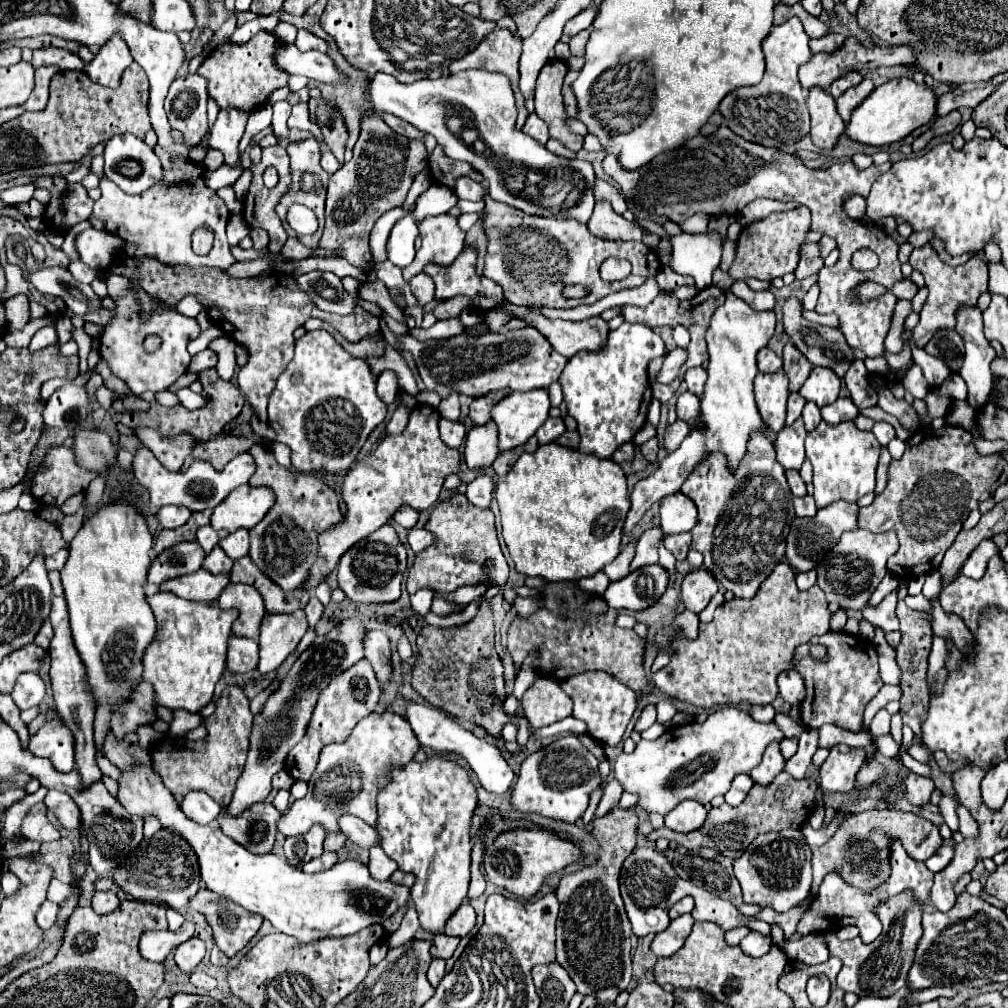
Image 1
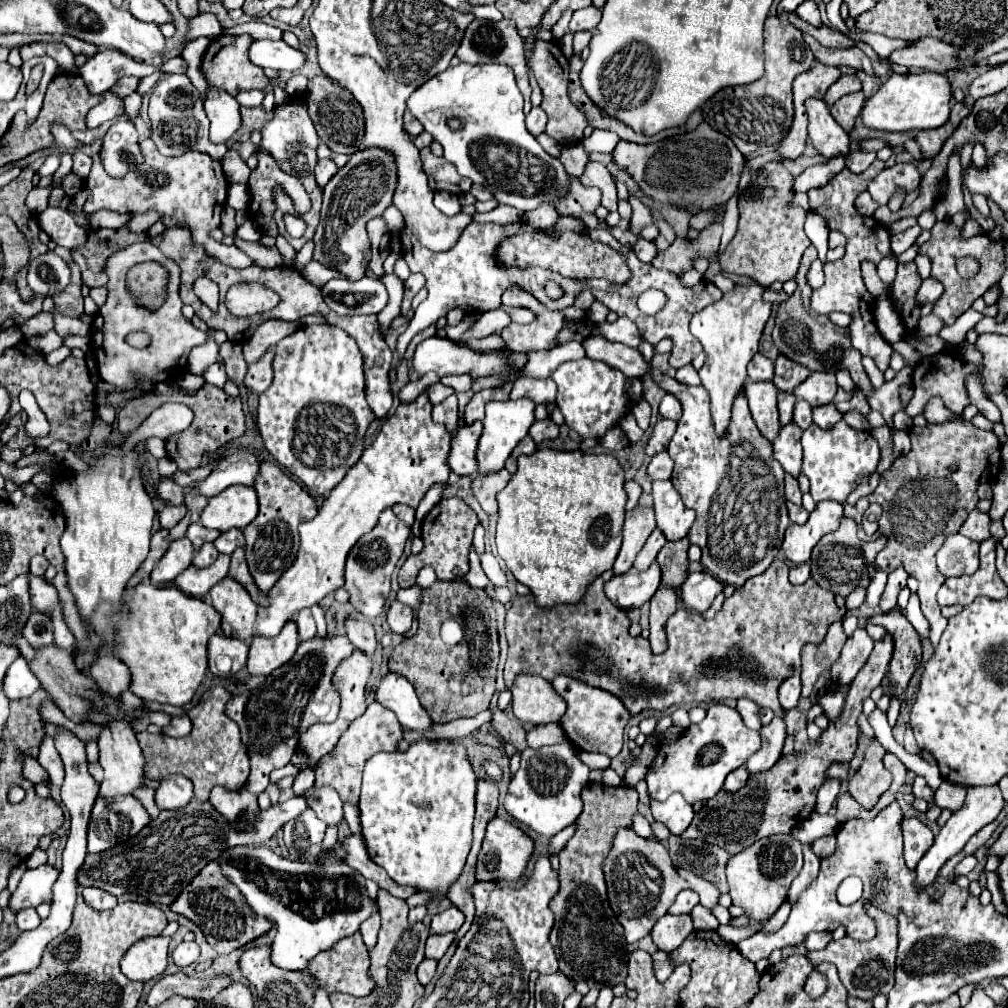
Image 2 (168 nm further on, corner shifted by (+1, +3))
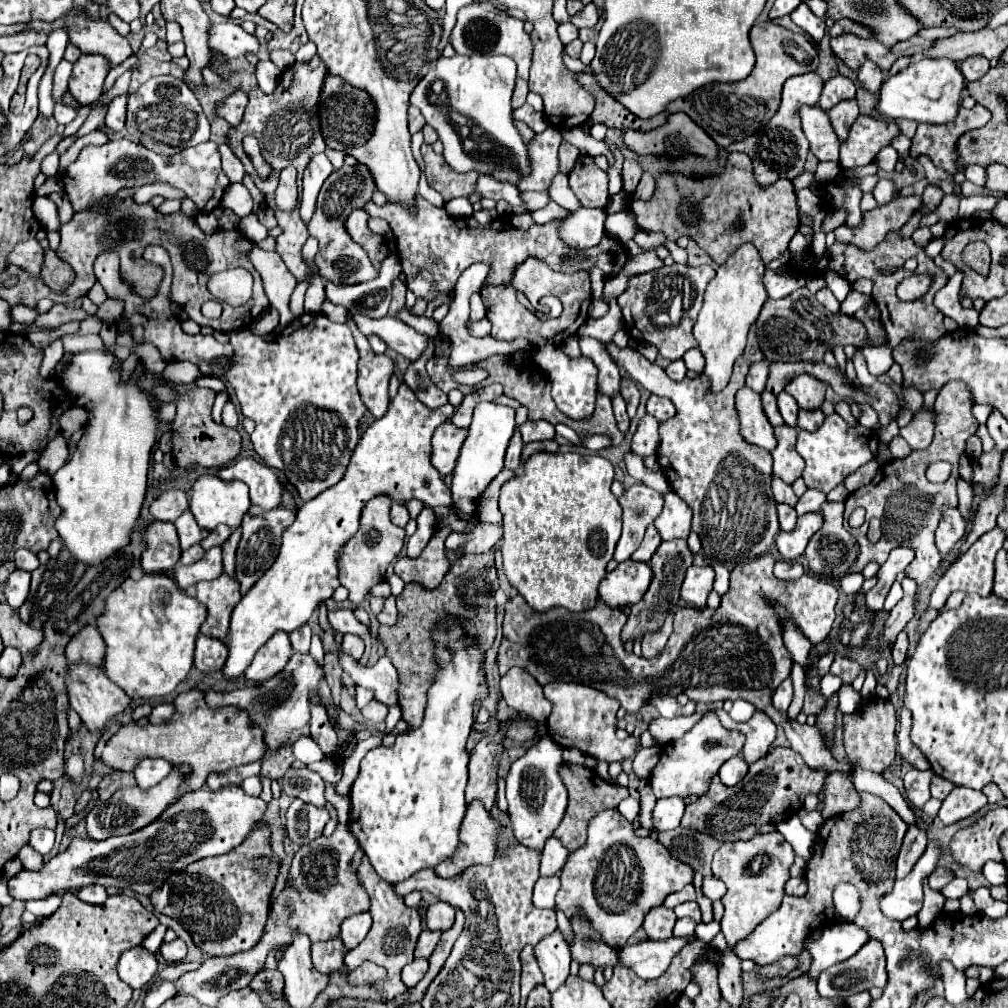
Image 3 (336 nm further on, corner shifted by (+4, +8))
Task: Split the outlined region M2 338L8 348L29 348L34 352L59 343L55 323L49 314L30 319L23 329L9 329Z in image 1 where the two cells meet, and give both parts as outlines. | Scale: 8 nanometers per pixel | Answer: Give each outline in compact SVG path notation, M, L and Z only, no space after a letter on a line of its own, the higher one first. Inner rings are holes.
M49 314L42 318L30 319L30 322L23 329L9 329L2 338L8 348L29 348L29 343L38 329L52 323L54 322L52 322Z
M52 323L49 326L38 329L29 343L29 350L36 352L47 346L57 345L58 343L57 329L55 328L55 323Z

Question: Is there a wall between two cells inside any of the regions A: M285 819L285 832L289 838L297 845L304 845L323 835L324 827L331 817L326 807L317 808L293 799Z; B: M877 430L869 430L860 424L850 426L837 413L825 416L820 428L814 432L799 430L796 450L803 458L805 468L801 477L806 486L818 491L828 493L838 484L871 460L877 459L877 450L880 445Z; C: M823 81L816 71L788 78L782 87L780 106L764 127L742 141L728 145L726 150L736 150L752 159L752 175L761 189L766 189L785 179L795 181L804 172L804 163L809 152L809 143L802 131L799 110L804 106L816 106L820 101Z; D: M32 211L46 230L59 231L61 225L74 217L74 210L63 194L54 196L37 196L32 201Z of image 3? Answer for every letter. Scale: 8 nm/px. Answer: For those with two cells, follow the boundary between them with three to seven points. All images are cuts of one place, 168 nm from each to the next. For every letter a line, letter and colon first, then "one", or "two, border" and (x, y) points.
A: one
B: one
C: one
D: two, border (52, 197), (58, 221), (61, 224)

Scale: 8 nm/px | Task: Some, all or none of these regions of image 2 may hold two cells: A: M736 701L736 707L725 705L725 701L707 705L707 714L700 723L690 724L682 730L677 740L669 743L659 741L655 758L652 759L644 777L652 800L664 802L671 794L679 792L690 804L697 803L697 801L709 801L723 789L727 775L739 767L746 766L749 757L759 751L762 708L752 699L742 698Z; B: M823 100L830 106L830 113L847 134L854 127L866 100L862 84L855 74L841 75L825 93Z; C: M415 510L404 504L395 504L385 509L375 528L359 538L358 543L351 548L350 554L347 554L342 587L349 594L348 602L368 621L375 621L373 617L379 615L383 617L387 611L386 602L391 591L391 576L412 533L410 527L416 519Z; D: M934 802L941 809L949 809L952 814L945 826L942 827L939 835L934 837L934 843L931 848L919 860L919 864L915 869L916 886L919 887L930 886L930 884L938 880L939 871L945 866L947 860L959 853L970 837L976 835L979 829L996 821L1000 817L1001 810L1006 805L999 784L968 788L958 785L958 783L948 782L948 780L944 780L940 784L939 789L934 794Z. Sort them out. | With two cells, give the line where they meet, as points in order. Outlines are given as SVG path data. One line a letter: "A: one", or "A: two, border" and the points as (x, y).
A: two, border (736, 707), (735, 709), (742, 721), (749, 728), (759, 731)
B: two, border (861, 90), (859, 89), (841, 96), (830, 106)
C: two, border (389, 508), (398, 517), (409, 527)
D: two, border (967, 787), (962, 806), (952, 814)

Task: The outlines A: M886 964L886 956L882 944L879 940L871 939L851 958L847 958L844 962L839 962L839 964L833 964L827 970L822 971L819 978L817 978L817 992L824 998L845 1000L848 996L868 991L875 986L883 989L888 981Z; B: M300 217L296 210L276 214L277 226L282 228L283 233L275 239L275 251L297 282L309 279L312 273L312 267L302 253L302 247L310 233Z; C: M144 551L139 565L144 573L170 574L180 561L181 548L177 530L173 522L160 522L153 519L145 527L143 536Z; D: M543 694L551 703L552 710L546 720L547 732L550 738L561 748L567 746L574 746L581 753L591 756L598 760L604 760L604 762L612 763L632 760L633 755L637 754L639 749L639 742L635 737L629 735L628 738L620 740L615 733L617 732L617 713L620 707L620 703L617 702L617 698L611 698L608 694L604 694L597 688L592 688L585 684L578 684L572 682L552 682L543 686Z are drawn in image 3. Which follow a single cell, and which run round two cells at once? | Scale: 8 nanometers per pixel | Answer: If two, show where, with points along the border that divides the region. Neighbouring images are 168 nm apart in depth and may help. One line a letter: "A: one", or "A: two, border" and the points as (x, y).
A: one
B: one
C: one
D: one

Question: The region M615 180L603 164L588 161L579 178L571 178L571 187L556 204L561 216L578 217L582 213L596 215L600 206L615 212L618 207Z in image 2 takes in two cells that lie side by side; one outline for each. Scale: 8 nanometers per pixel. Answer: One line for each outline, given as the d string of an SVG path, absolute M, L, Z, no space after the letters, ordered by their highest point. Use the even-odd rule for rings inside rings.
M588 161L578 180L584 187L595 187L602 191L601 206L615 212L618 207L617 188L613 176L603 164Z
M571 178L571 187L568 195L565 195L556 204L556 211L561 216L578 217L582 213L596 215L600 209L602 191L595 187L584 187L578 178Z

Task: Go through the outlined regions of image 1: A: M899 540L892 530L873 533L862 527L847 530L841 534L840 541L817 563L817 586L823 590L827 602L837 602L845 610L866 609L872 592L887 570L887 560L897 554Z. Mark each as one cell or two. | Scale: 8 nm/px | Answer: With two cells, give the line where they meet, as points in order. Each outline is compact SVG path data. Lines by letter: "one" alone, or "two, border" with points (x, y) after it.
A: one

